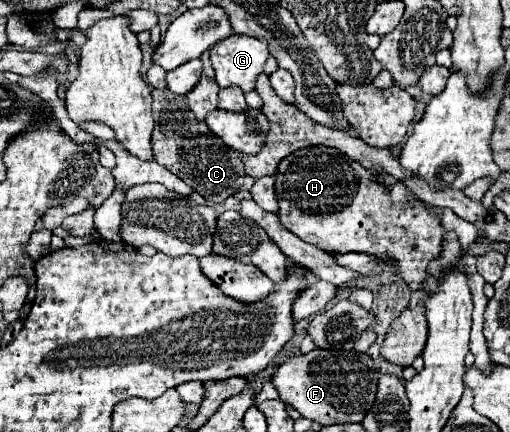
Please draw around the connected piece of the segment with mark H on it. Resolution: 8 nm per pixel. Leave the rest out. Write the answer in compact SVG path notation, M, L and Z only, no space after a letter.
M309 146L291 152L285 160L281 160L277 168L275 192L279 202L277 216L283 228L297 234L303 242L331 254L365 252L375 258L393 258L397 262L397 274L413 290L419 290L429 262L435 260L441 252L445 232L441 228L437 210L425 208L421 200L413 198L403 184L395 184L391 192L381 188L369 170L365 170L359 162L351 160L335 148Z

